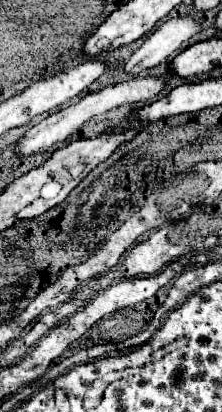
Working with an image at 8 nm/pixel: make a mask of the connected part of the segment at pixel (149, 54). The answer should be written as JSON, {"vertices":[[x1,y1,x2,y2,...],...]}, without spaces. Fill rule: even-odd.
{"vertices":[[193,16,165,20,161,28,157,28,145,40,145,44,127,60,125,72,131,76,139,76,141,72,159,66,163,60,167,60,173,52,177,52,187,40,191,40,201,30,203,30,203,22]]}

